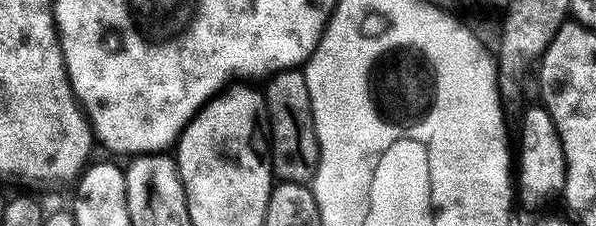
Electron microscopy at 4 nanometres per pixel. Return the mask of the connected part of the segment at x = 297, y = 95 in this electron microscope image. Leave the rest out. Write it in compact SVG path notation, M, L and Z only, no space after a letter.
M301 68L285 69L265 82L266 113L270 117L270 168L279 182L310 185L320 163L320 143L308 95L308 79Z

